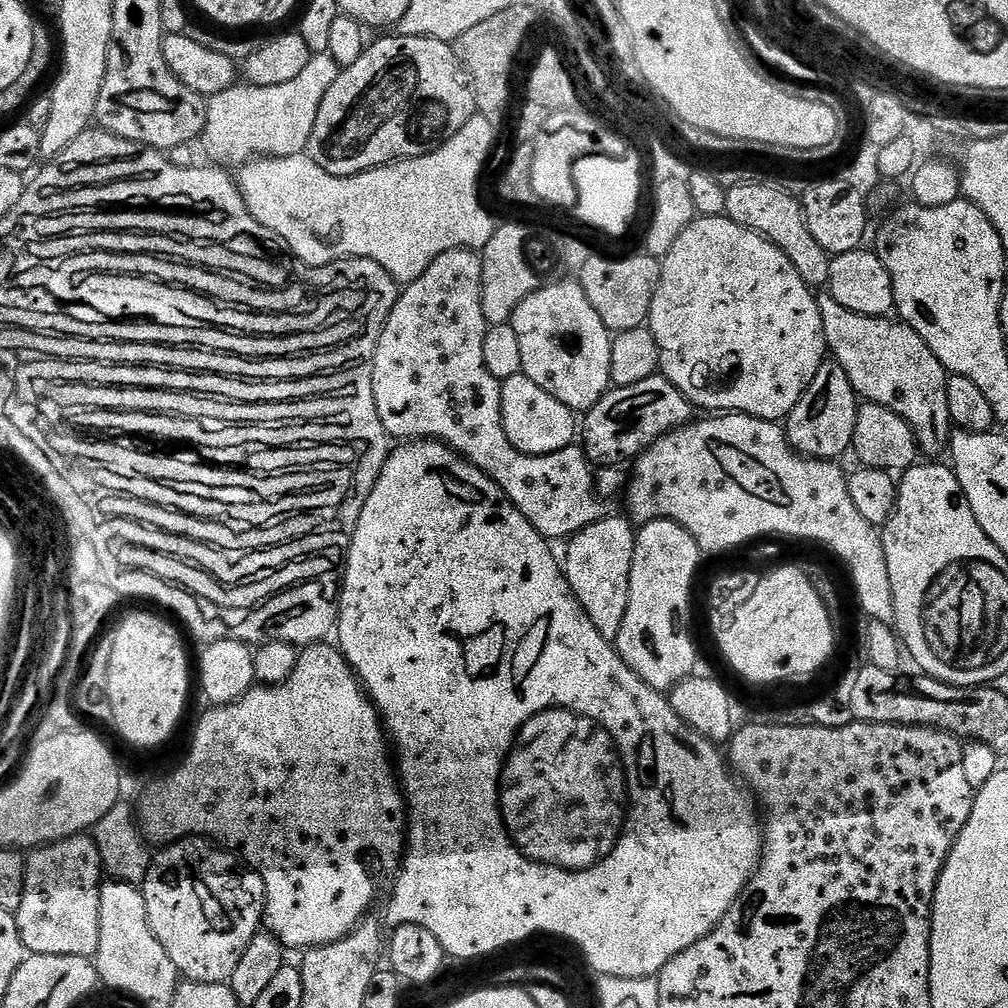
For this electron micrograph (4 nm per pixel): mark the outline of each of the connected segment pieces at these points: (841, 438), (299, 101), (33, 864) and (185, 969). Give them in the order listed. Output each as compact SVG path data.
M825 359L818 374L814 374L814 382L810 382L798 406L794 406L788 416L788 443L795 452L807 459L839 461L839 456L849 455L854 438L857 407L858 397L850 378L846 378L846 370L836 359Z
M316 54L310 62L306 62L302 74L298 78L286 82L285 85L254 87L249 84L233 85L208 100L207 122L200 139L205 154L213 165L226 166L237 164L242 166L253 158L294 157L301 155L310 142L310 134L314 130L314 118L318 118L318 106L322 106L322 98L326 98L326 90L334 86L342 69L334 58L327 54Z
M91 835L71 836L35 849L26 860L22 906L14 914L25 949L34 956L95 957L100 886L105 876L100 851Z
M189 836L169 843L153 855L152 865L142 885L146 902L146 918L154 938L162 942L162 950L170 954L170 962L179 970L185 981L194 984L228 984L234 970L246 954L246 946L261 931L264 918L264 883L237 853L217 846L199 836Z

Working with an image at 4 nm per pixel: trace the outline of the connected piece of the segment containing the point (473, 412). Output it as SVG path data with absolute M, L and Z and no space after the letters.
M455 248L438 257L426 270L426 274L422 274L422 278L418 278L401 291L399 298L396 299L394 310L390 310L390 318L386 318L386 326L378 338L378 346L376 347L374 362L372 363L372 385L374 386L374 402L378 406L378 418L382 422L384 429L388 431L389 437L396 439L397 436L397 441L438 440L440 443L448 445L459 456L469 460L474 466L478 466L478 470L485 472L504 491L505 498L532 523L534 530L538 530L544 536L545 540L549 542L561 540L561 542L564 542L575 536L576 533L583 530L586 526L604 519L606 515L604 507L606 507L606 504L596 492L594 468L593 465L589 464L588 456L585 454L583 447L573 446L571 448L563 448L554 454L546 454L545 456L527 456L525 452L520 452L513 446L510 438L506 438L504 427L500 421L501 381L495 380L490 374L490 370L486 370L486 362L482 355L482 342L486 338L490 325L488 325L486 318L482 314L482 290L480 289L480 283L482 282L482 262L480 261L480 257L481 253L479 251L470 248Z

